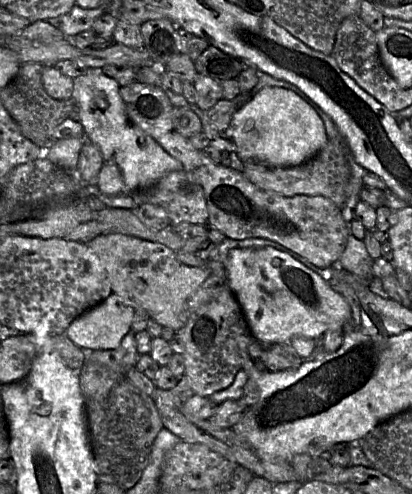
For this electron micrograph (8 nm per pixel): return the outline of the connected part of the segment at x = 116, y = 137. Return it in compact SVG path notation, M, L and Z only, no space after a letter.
M91 69L73 79L72 98L80 107L80 123L84 137L96 145L104 162L115 163L123 176L127 193L147 190L165 174L184 170L184 166L155 139L134 126L128 119L119 83L101 69Z

